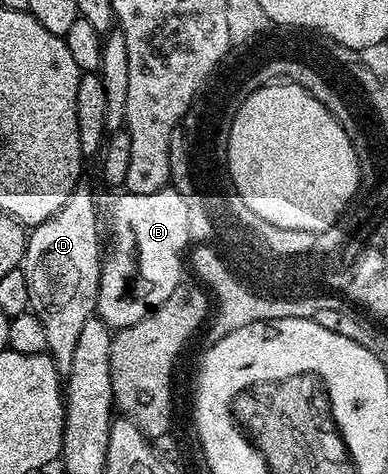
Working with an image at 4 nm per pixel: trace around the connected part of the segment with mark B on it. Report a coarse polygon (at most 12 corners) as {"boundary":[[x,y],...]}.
{"boundary":[[121,192],[96,317],[130,326],[183,281],[190,199]]}

